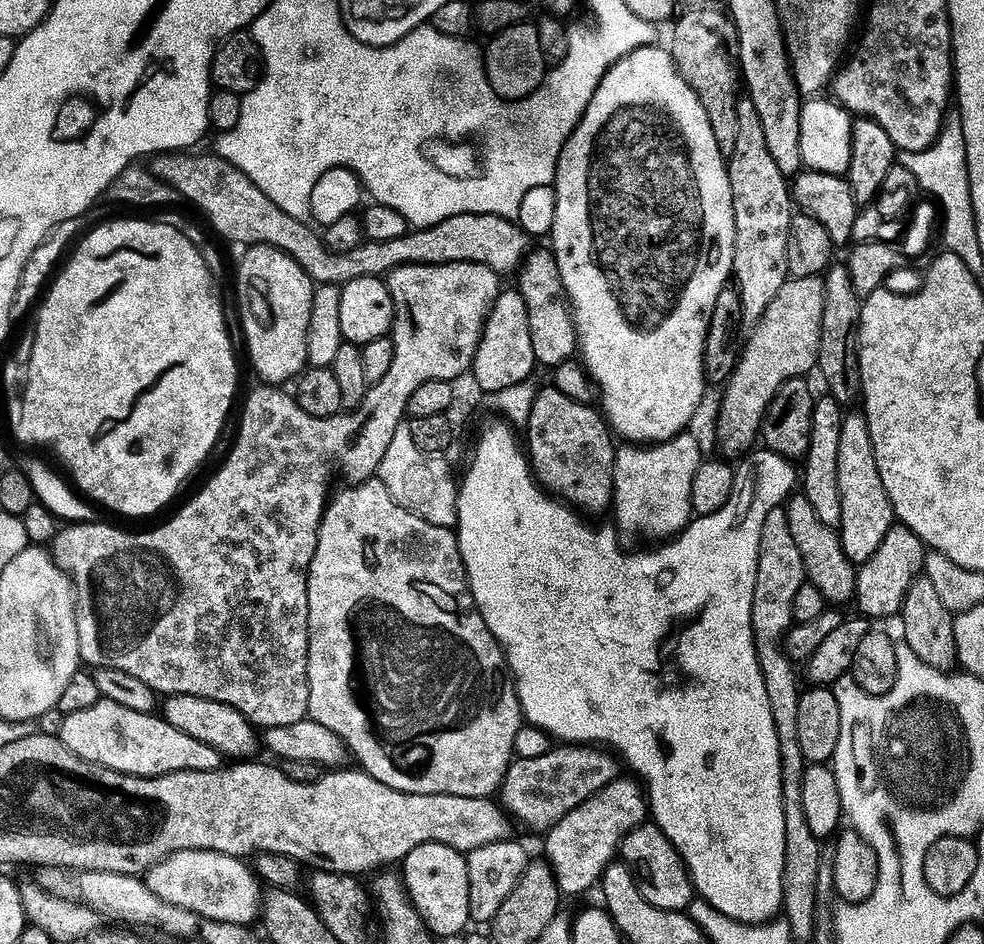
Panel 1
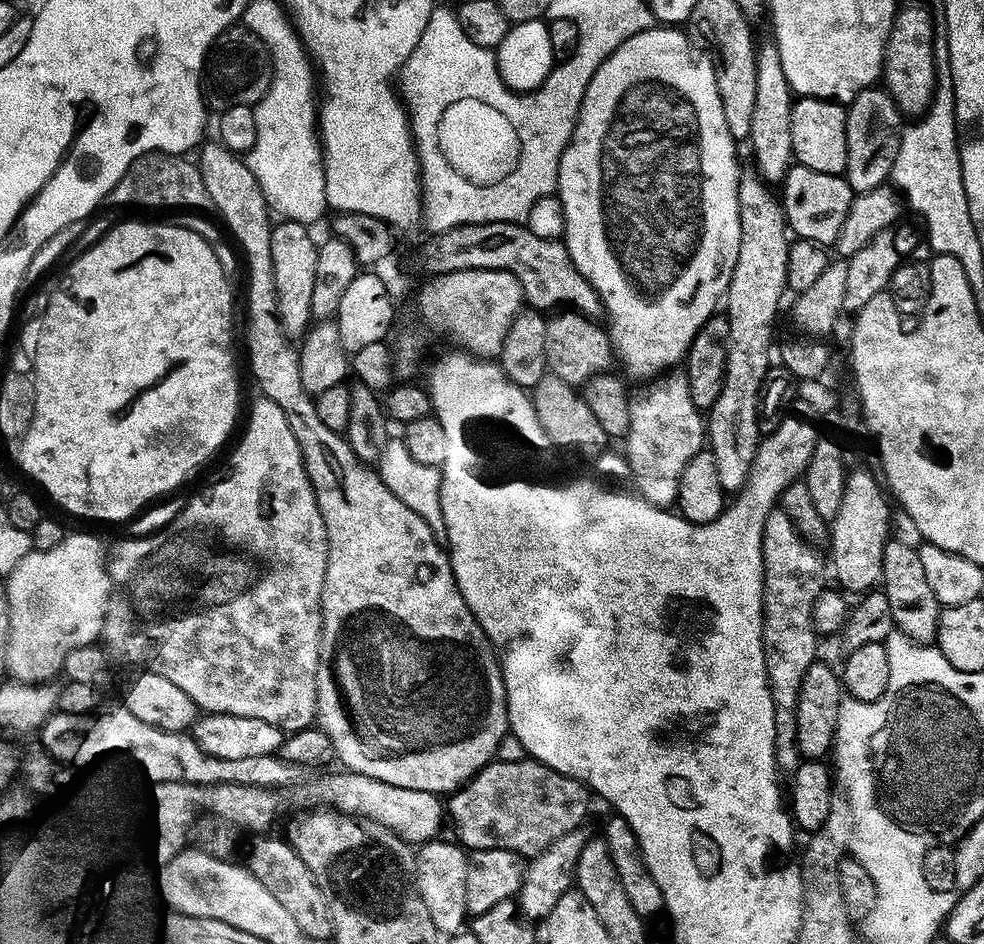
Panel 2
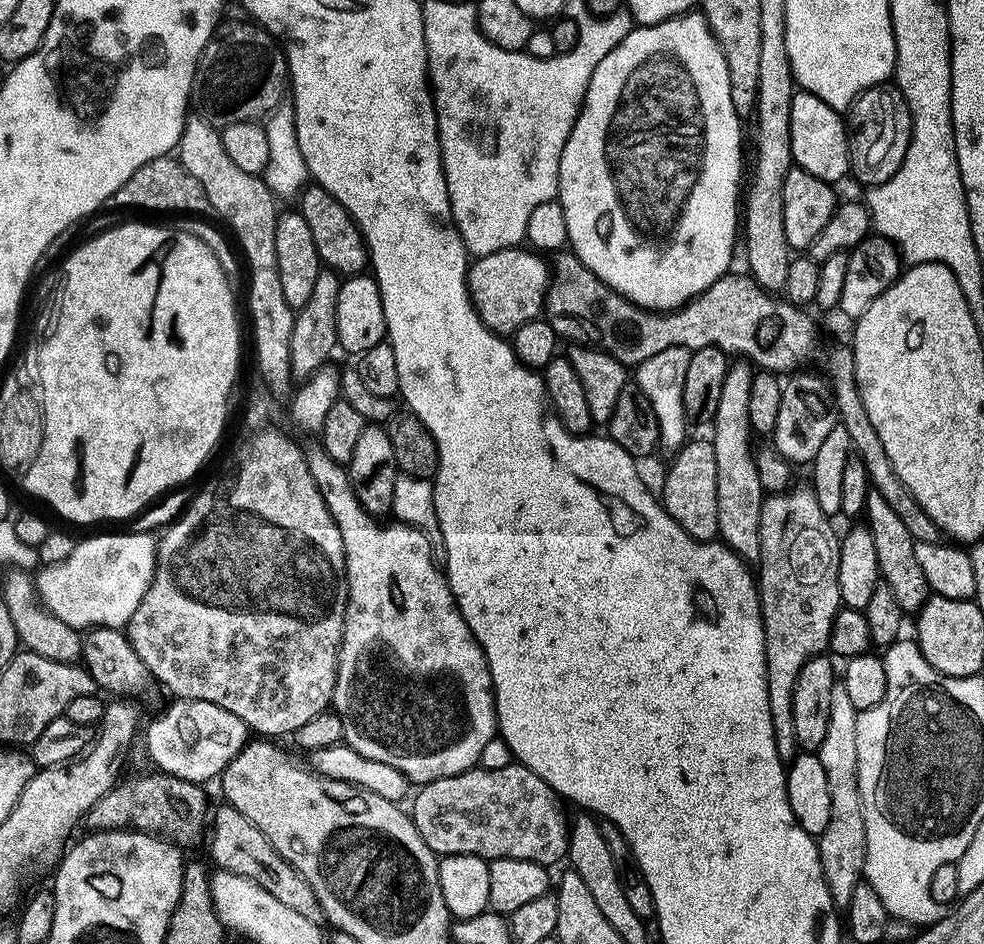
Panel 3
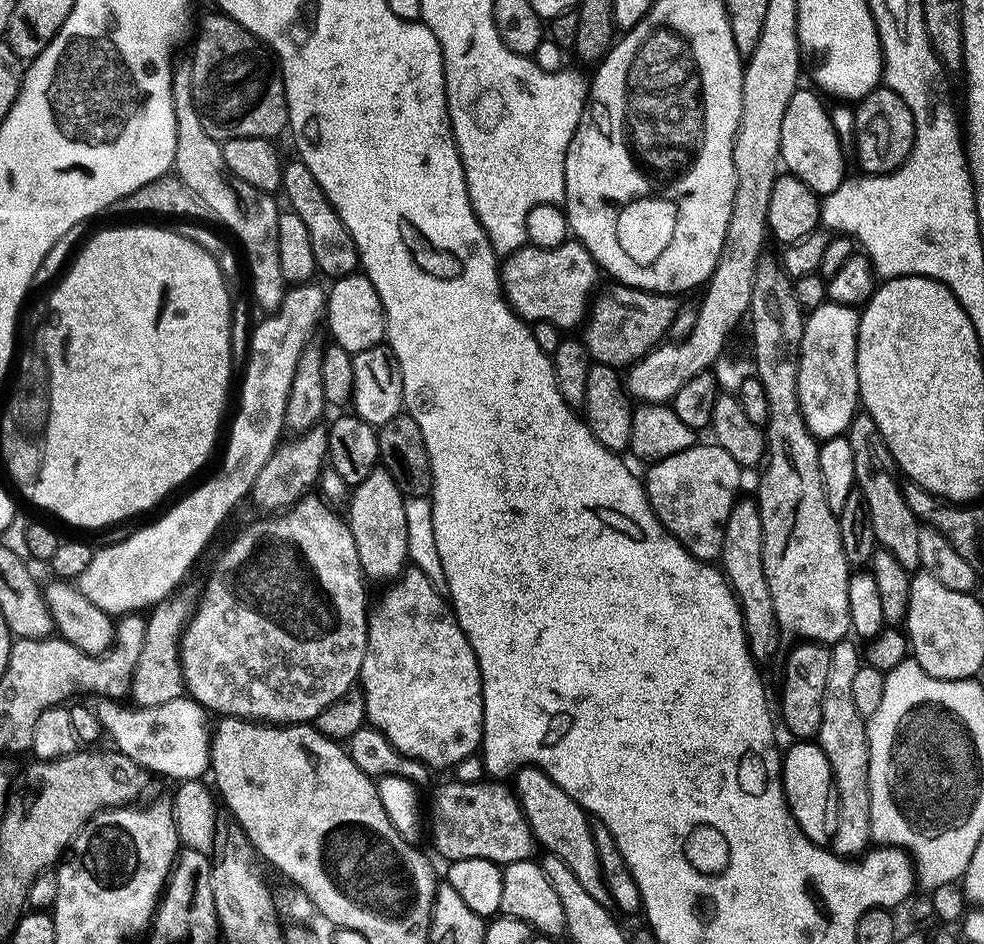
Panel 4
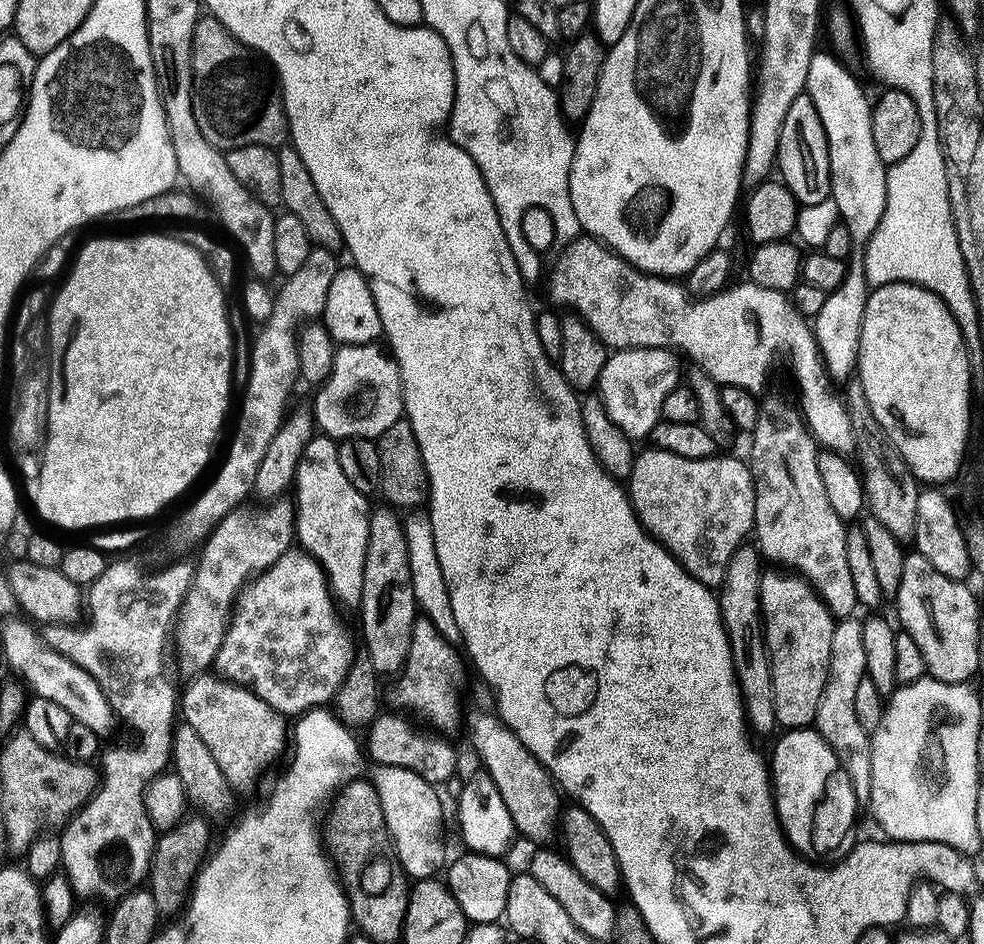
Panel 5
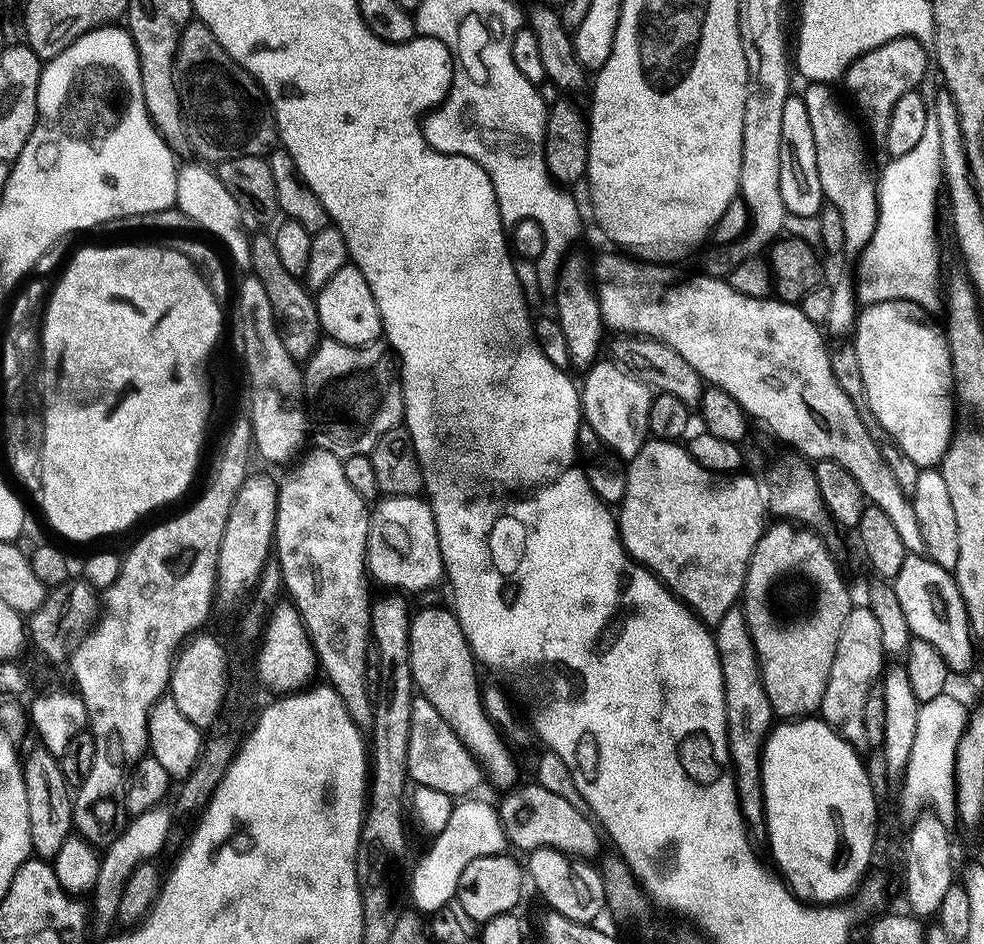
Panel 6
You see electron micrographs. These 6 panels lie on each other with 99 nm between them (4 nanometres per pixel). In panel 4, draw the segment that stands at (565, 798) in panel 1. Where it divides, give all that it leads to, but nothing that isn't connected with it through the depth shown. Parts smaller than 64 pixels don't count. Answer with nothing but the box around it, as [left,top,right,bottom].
[432,780,538,867]

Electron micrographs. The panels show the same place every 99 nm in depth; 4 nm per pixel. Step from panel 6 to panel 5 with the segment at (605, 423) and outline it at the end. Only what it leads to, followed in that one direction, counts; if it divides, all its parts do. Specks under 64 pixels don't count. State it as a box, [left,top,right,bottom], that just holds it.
[598,348,682,442]

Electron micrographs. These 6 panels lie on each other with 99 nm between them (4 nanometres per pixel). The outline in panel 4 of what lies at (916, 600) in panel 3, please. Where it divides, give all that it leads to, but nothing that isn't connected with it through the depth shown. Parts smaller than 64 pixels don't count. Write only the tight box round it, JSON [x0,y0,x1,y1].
[846,431,922,562]

